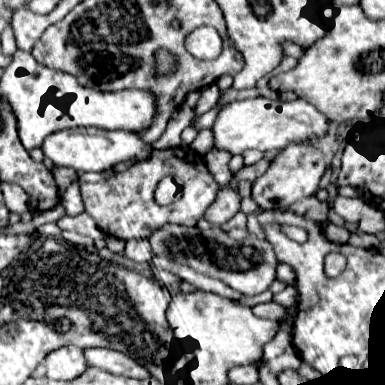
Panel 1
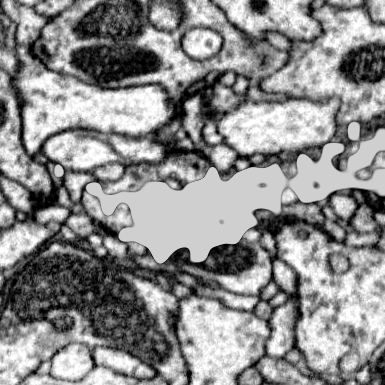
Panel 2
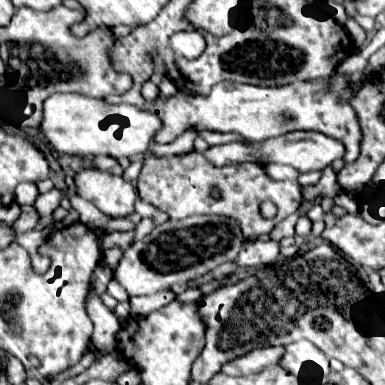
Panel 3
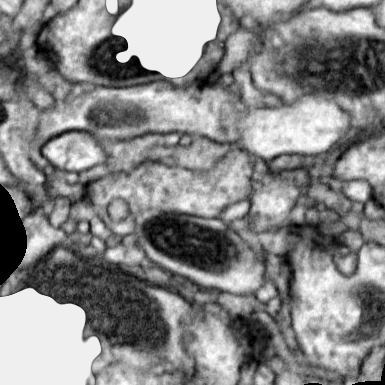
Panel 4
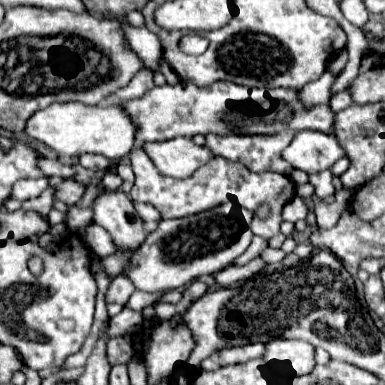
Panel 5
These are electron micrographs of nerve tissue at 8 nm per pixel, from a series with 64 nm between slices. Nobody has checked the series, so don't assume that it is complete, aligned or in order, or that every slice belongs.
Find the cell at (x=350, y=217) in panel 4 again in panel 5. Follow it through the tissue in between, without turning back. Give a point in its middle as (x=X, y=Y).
(x=42, y=204)

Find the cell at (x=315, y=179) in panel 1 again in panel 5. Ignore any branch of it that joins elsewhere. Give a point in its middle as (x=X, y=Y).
(x=112, y=210)

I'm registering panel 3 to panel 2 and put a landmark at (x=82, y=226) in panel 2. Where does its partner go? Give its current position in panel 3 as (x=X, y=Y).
(x=302, y=226)

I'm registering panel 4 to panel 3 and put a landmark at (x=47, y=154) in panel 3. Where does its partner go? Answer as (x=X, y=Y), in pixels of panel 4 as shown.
(x=337, y=154)

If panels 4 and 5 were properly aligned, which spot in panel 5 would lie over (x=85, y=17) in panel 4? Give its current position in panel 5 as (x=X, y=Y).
(x=299, y=17)

